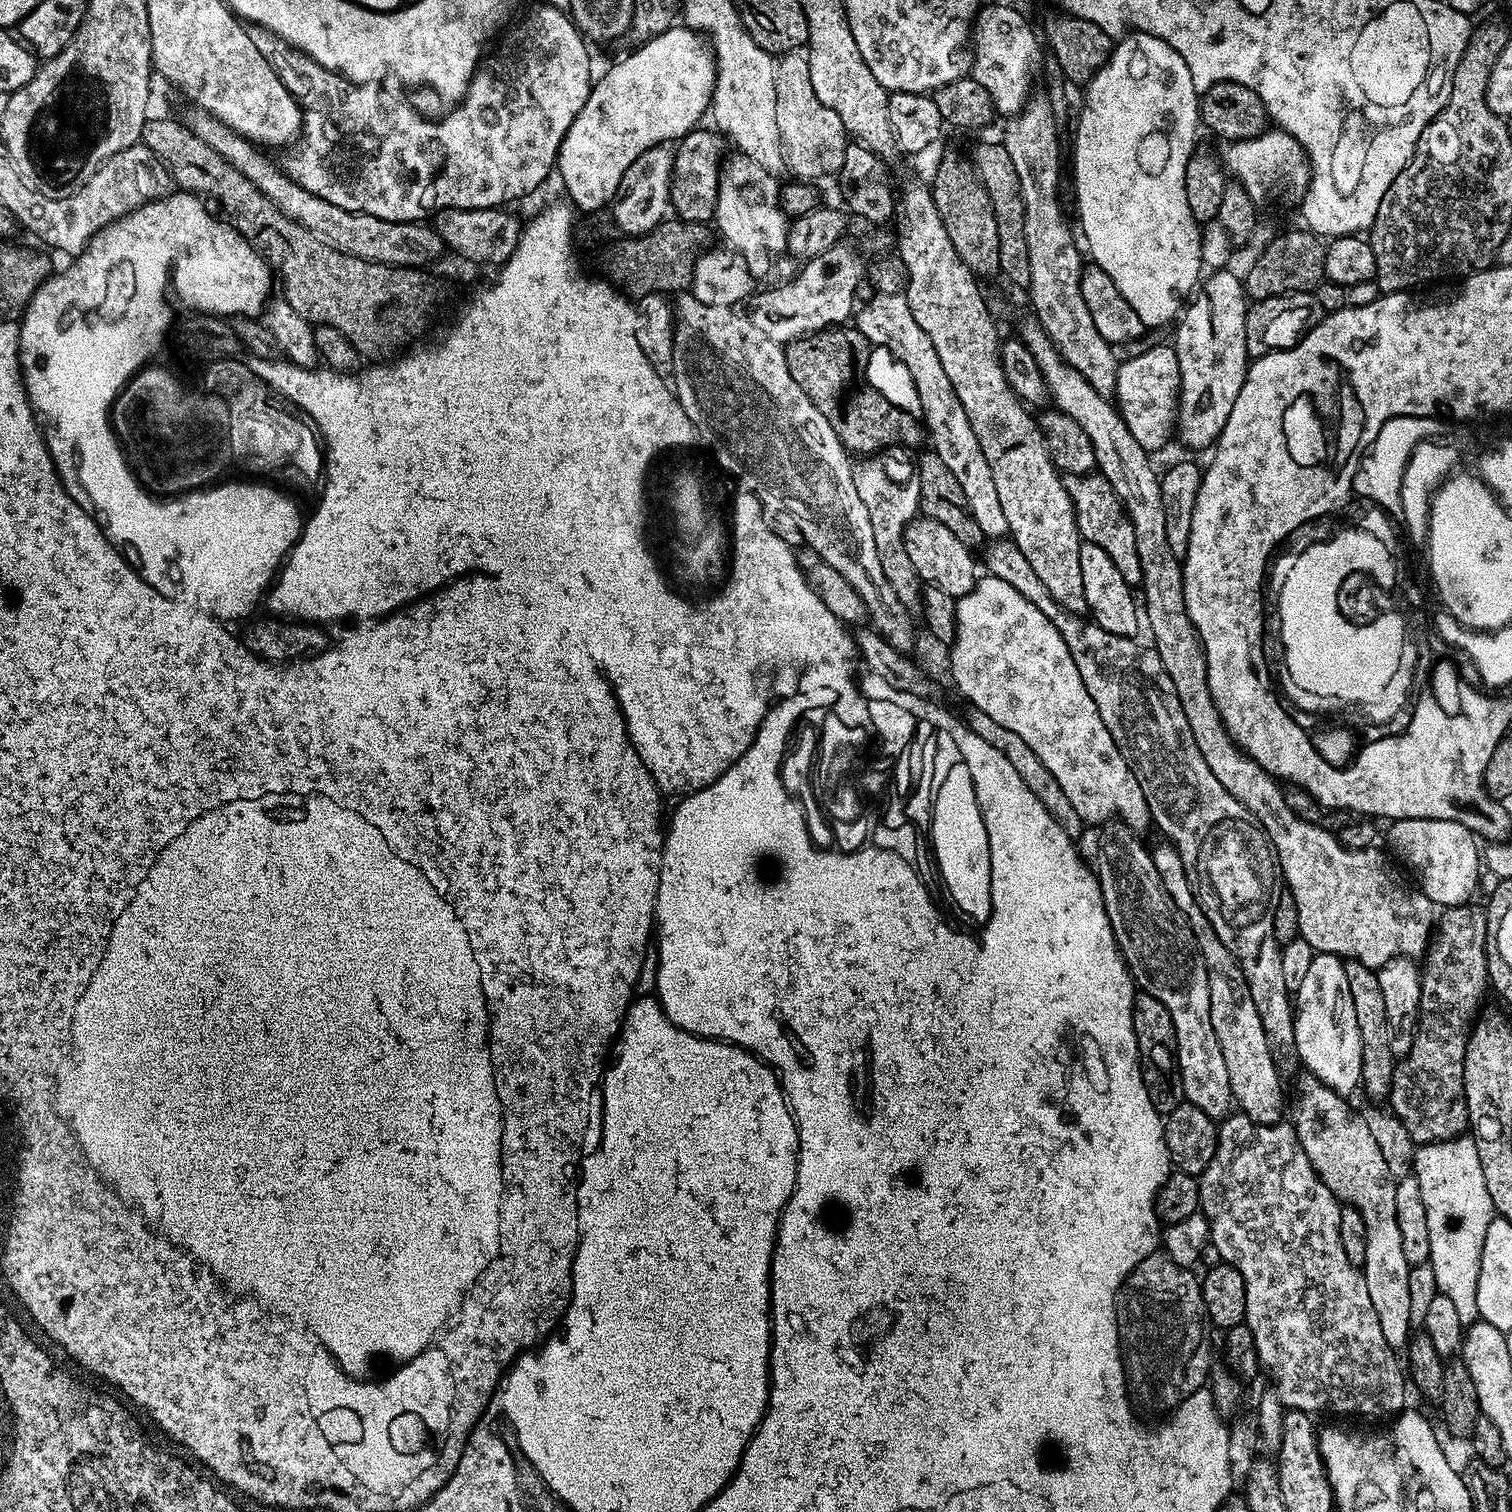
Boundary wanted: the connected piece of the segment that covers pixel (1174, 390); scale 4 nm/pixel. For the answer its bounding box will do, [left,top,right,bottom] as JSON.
[1114,343,1180,454]

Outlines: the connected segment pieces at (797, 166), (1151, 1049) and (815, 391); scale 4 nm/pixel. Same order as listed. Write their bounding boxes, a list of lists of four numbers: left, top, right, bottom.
[[776,51,850,182],[1132,990,1185,1114],[784,326,867,415]]

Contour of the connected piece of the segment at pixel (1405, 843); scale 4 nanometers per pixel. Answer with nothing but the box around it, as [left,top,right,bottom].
[1388,820,1482,909]

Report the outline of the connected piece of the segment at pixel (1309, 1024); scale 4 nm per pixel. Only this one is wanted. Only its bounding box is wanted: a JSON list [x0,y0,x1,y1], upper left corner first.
[1294,954,1362,1097]

